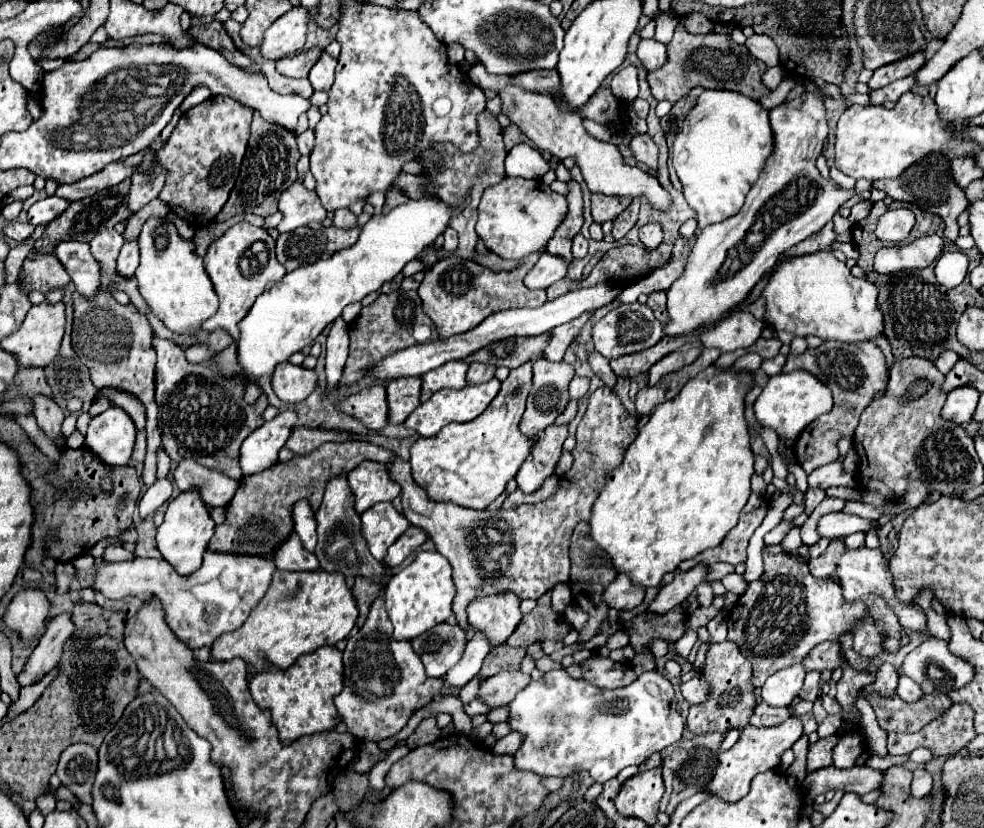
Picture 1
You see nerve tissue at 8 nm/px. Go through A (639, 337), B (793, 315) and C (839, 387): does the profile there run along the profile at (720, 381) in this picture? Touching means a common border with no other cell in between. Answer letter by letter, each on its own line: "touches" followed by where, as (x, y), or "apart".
A: apart
B: apart
C: apart

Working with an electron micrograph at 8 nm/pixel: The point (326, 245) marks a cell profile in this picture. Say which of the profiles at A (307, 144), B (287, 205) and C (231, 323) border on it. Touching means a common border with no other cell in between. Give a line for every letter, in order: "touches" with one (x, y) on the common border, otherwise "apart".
A: apart
B: touches (293, 229)
C: touches (277, 259)

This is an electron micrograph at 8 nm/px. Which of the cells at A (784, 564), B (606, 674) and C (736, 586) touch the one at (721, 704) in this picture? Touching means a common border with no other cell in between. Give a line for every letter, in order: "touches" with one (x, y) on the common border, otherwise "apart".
A: touches (745, 656)
B: apart
C: apart

